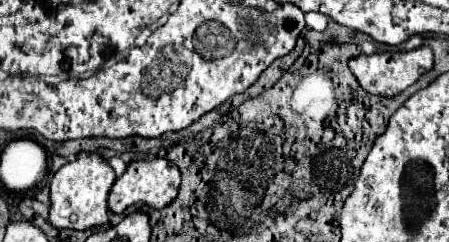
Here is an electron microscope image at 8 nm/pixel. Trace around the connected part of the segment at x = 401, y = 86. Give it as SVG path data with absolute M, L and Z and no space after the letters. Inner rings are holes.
M421 45L411 51L397 51L395 55L385 51L385 53L373 53L373 55L357 55L349 59L349 69L357 77L359 85L371 93L371 95L381 95L381 97L393 97L401 91L405 91L409 85L413 85L423 73L433 69L433 51L427 45Z

